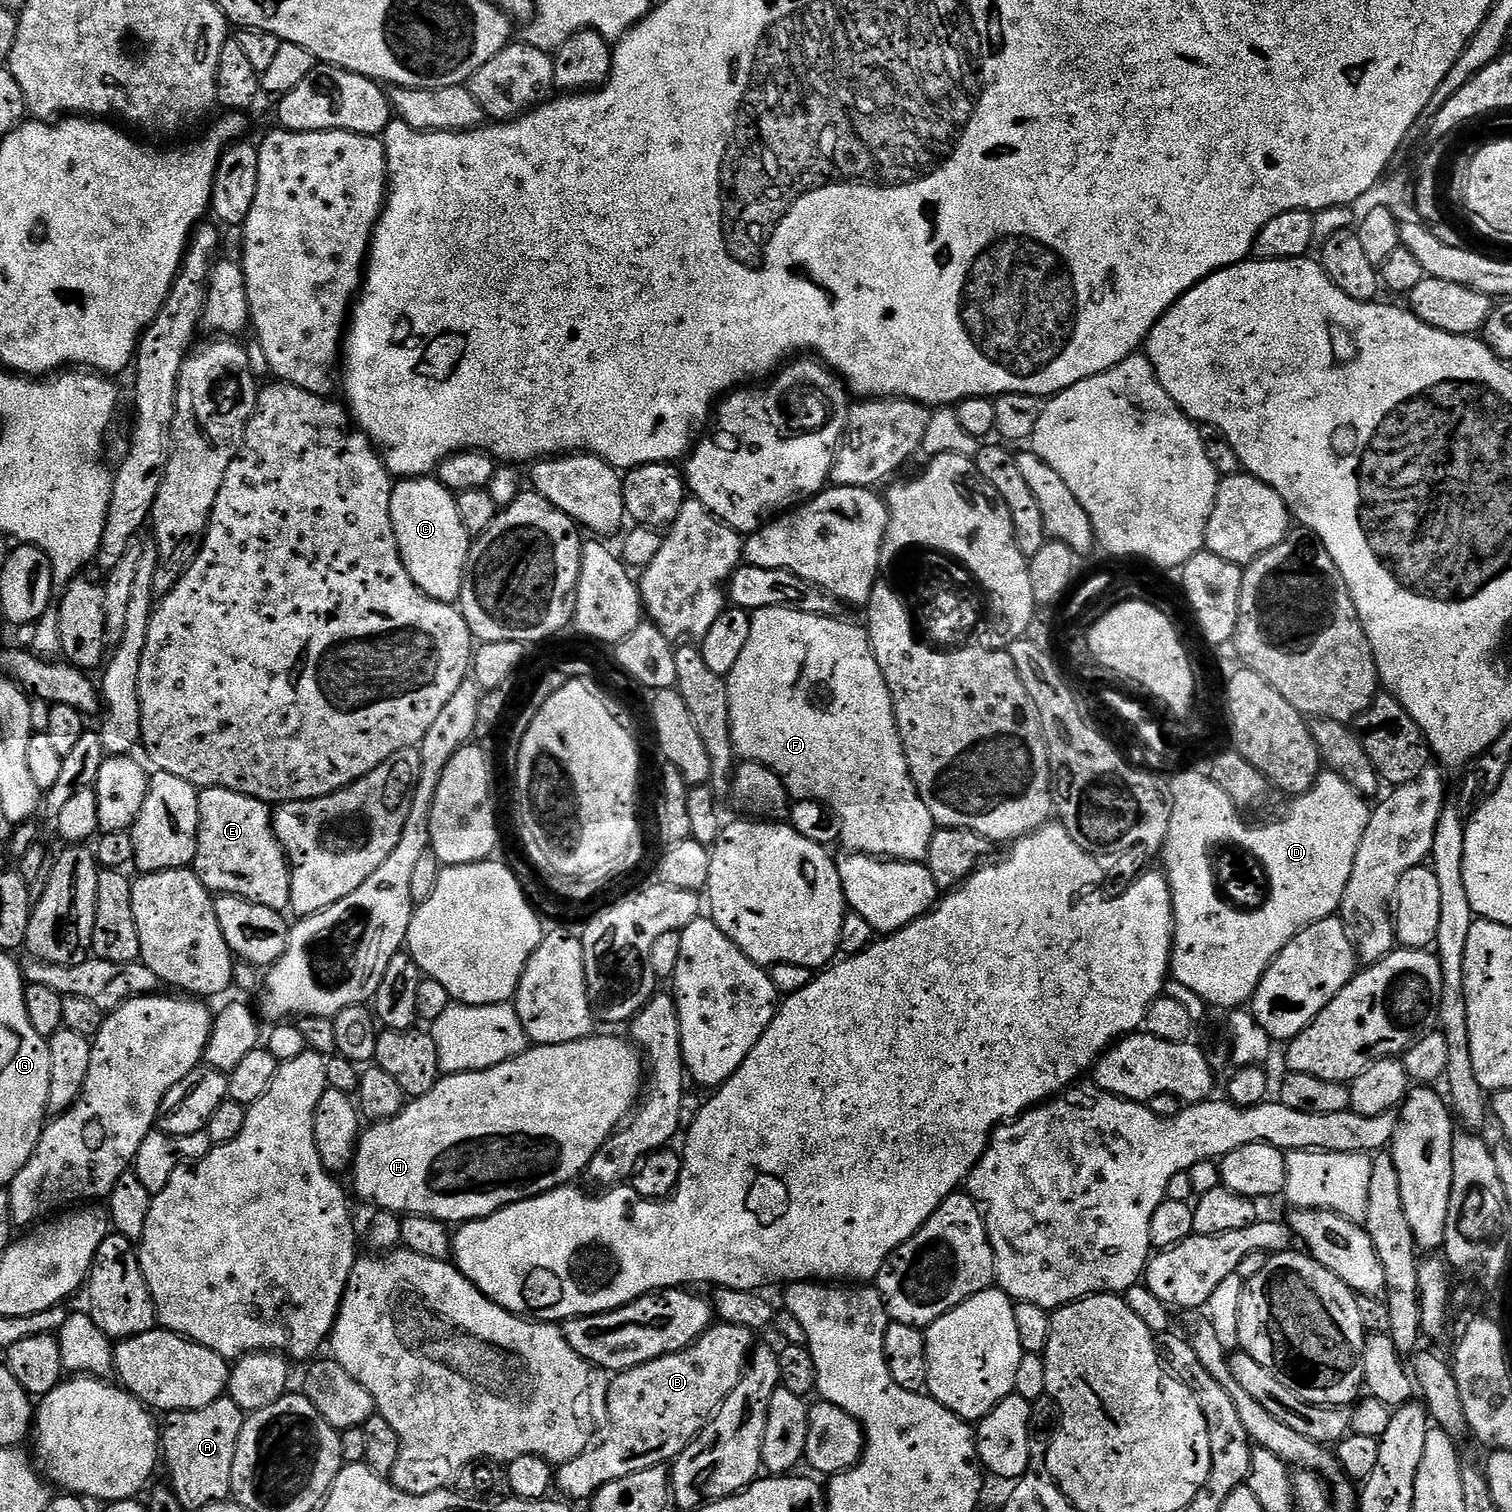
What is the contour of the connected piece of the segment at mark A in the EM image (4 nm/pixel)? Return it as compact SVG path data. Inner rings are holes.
M225 1394L198 1410L170 1412L163 1417L162 1464L168 1467L172 1493L186 1510L203 1510L211 1504L223 1504L232 1496L234 1454L246 1414Z

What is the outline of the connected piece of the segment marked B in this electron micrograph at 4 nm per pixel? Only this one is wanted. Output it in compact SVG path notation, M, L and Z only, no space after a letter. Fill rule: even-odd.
M716 1322L684 1351L667 1352L650 1362L642 1362L642 1366L615 1373L608 1385L608 1423L602 1435L586 1451L578 1454L578 1458L555 1469L555 1487L561 1488L569 1496L565 1496L569 1501L587 1501L598 1490L602 1490L606 1482L626 1478L626 1474L634 1474L638 1470L659 1468L675 1460L676 1455L712 1419L730 1390L738 1386L753 1347L754 1334L749 1328Z

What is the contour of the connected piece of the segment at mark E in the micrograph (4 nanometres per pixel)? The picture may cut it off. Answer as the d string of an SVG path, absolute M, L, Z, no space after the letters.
M206 788L198 798L198 842L196 856L190 865L202 886L213 894L221 896L237 896L243 900L254 902L258 906L270 906L270 910L283 913L290 905L292 889L292 869L283 846L272 829L273 809L258 798L250 798L246 794L238 794L225 788Z

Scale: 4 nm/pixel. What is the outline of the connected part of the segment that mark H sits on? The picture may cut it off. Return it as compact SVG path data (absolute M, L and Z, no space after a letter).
M593 1034L586 1037L584 1040L579 1040L578 1042L566 1042L565 1044L537 1044L535 1046L530 1046L521 1056L515 1056L510 1058L506 1062L502 1062L498 1066L493 1068L488 1068L485 1072L453 1072L451 1074L445 1075L441 1080L437 1082L434 1086L434 1090L430 1090L430 1094L425 1096L418 1096L409 1099L405 1103L404 1108L401 1112L394 1117L393 1120L381 1120L379 1122L373 1123L371 1126L365 1127L360 1134L360 1142L356 1145L356 1158L352 1162L352 1167L350 1169L350 1177L352 1176L352 1184L356 1187L356 1192L365 1200L368 1204L377 1204L375 1207L377 1209L394 1212L397 1214L403 1214L404 1216L429 1216L435 1220L443 1220L445 1224L449 1226L459 1226L470 1220L481 1220L486 1218L490 1214L494 1214L498 1210L502 1210L506 1206L511 1204L517 1204L523 1200L529 1200L535 1196L540 1196L543 1192L552 1192L556 1188L563 1188L565 1186L571 1185L572 1180L576 1175L583 1173L587 1169L588 1165L591 1164L594 1157L596 1157L597 1152L599 1152L601 1146L612 1137L613 1132L617 1131L627 1121L630 1113L635 1109L638 1101L642 1096L642 1089L646 1083L646 1065L644 1063L644 1057L637 1045L633 1044L631 1039L625 1038L623 1035L620 1036L599 1036L599 1034Z

